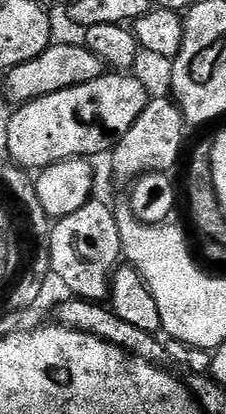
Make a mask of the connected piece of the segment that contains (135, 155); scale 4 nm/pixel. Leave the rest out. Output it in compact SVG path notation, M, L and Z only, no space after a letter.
M151 97L144 112L140 112L136 124L132 124L128 132L124 132L124 136L109 155L109 169L113 171L113 177L119 183L133 183L144 174L165 174L173 171L173 166L177 164L178 157L182 154L184 123L177 102L166 98Z

